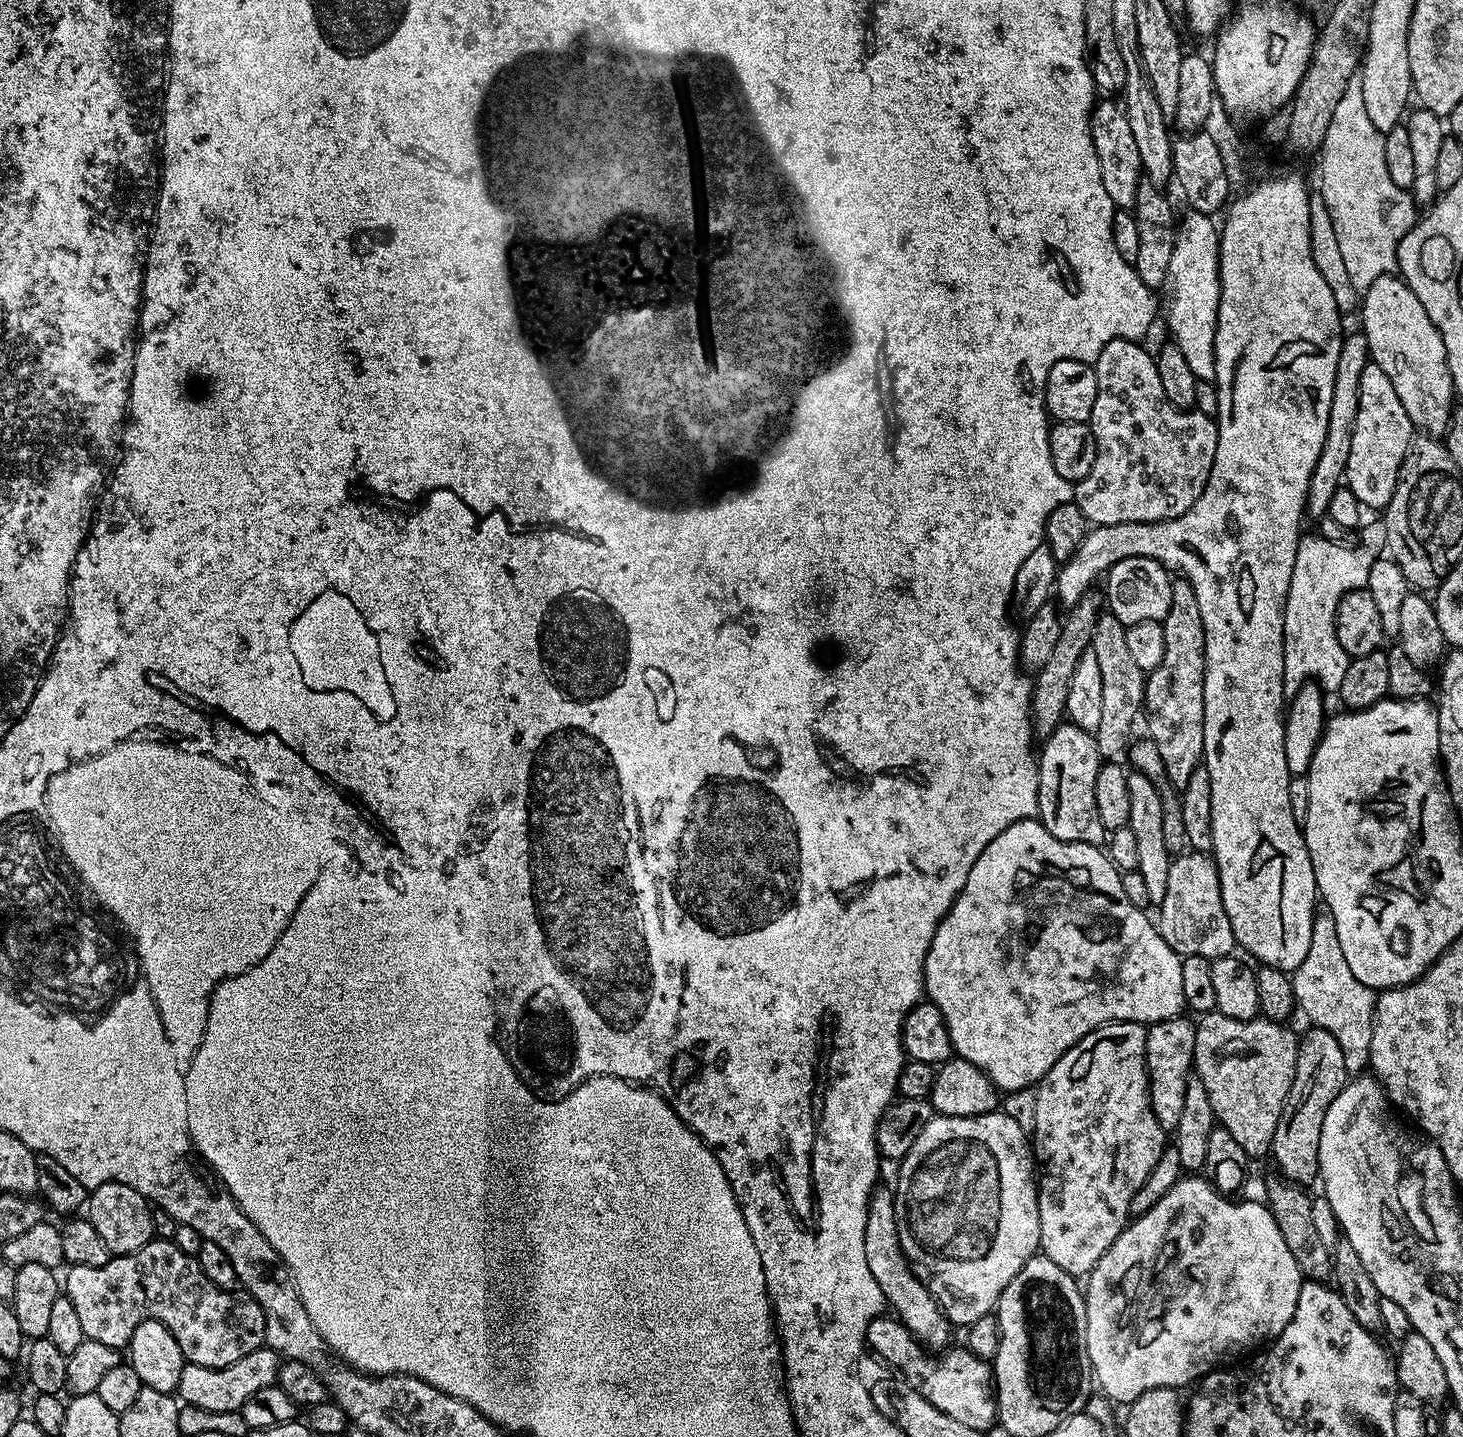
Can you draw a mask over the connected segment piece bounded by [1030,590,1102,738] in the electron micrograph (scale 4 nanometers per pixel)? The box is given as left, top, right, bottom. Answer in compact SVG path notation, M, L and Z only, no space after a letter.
M1089 590L1073 608L1067 609L1062 620L1062 634L1058 634L1058 643L1046 658L1046 662L1035 673L1036 685L1030 688L1030 715L1034 721L1034 732L1037 737L1047 738L1065 719L1064 703L1066 694L1070 692L1070 678L1074 676L1074 666L1078 666L1078 658L1092 646L1094 626L1102 611L1102 600Z

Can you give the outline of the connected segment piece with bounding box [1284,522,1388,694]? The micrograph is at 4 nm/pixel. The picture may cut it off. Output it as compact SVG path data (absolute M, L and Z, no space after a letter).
M1382 522L1376 524L1365 523L1362 528L1364 532L1364 544L1357 548L1347 548L1344 544L1335 544L1324 536L1301 535L1300 545L1296 551L1294 562L1294 574L1290 578L1290 590L1284 607L1284 691L1294 694L1299 688L1303 688L1309 682L1315 682L1321 689L1338 690L1342 686L1342 677L1346 674L1349 656L1346 650L1342 650L1342 642L1338 642L1336 633L1336 611L1338 602L1348 592L1359 588L1368 587L1370 568L1378 559L1376 548L1383 549L1387 545L1386 526Z

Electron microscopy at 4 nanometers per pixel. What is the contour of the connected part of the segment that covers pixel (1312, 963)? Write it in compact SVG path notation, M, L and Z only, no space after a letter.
M1323 906L1317 907L1312 918L1312 937L1310 938L1310 950L1306 950L1306 958L1291 973L1293 994L1299 1011L1308 1015L1308 1024L1330 1030L1334 1038L1338 1038L1338 1046L1342 1046L1342 1058L1346 1058L1346 1070L1350 1074L1360 1074L1369 1067L1370 1038L1374 1026L1374 1014L1376 1013L1377 993L1367 988L1354 974L1350 974L1350 965L1342 955L1342 946L1338 946L1338 930L1334 926L1334 914Z

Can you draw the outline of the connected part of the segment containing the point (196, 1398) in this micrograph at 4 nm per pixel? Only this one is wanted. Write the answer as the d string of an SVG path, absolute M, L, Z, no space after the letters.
M267 1346L246 1354L246 1358L238 1358L225 1368L207 1368L197 1364L185 1363L180 1379L178 1396L185 1405L201 1407L212 1412L239 1412L244 1403L258 1390L266 1390L266 1386L276 1384L276 1375L280 1369L282 1357L275 1348Z

